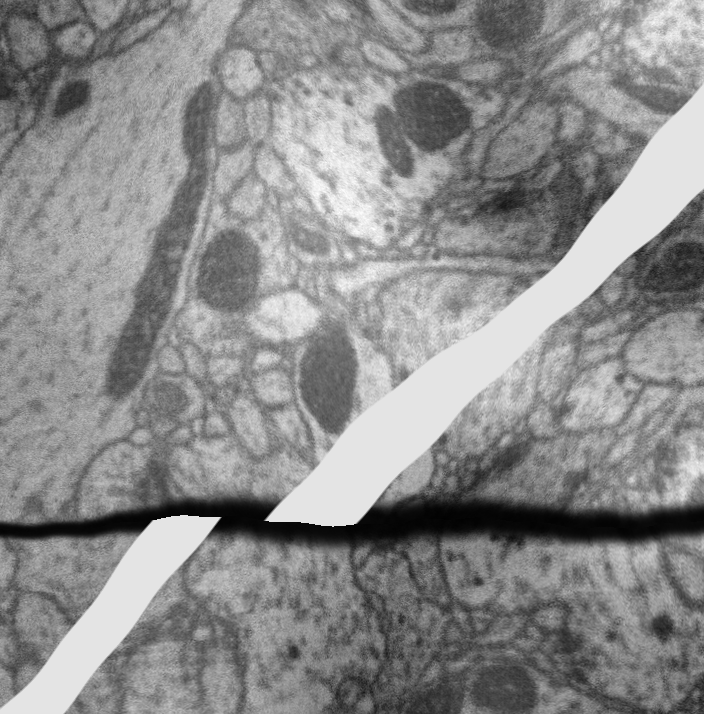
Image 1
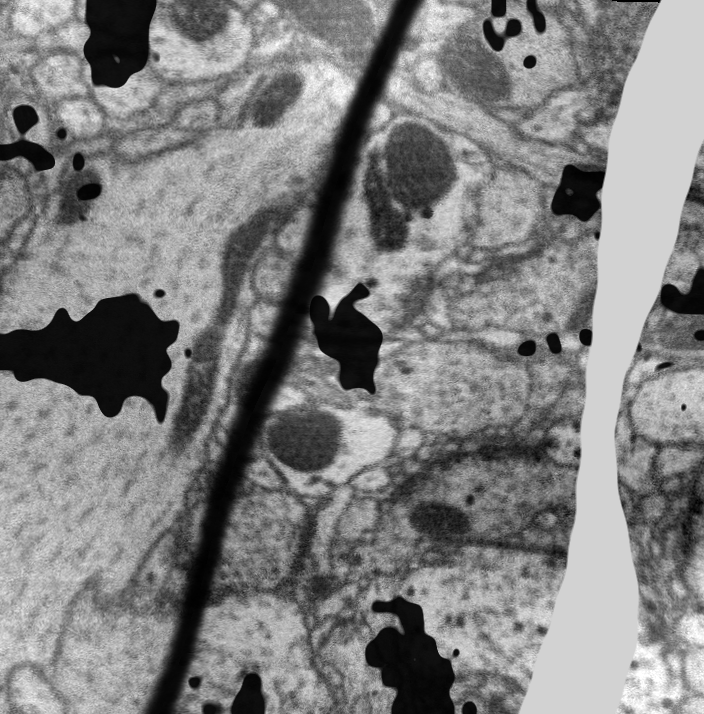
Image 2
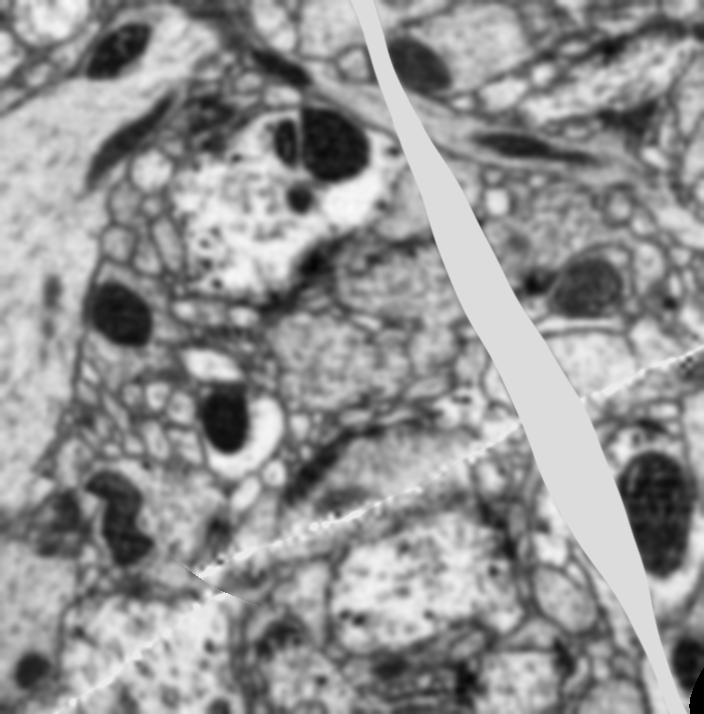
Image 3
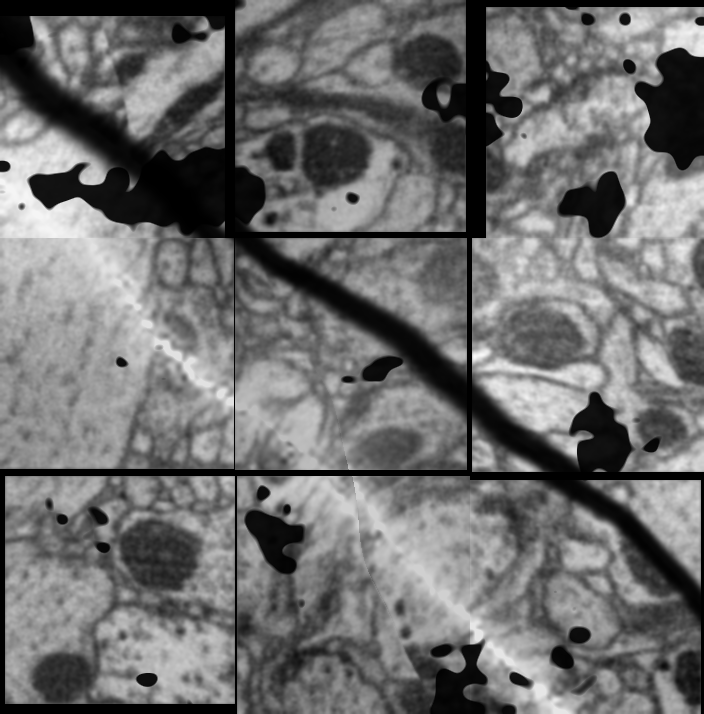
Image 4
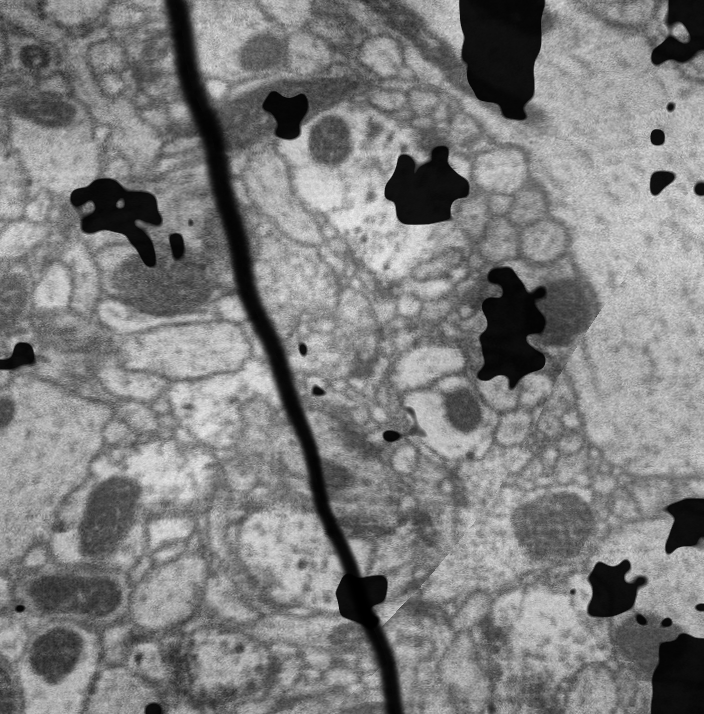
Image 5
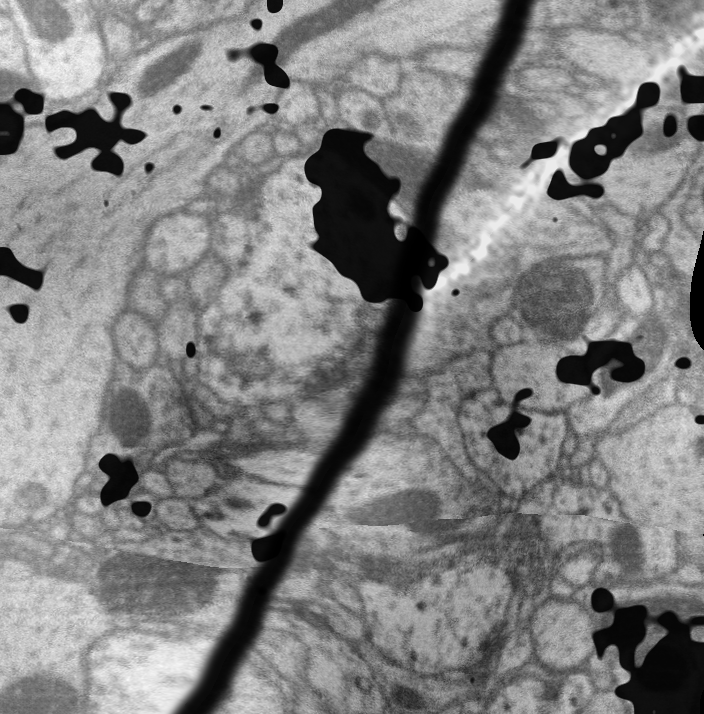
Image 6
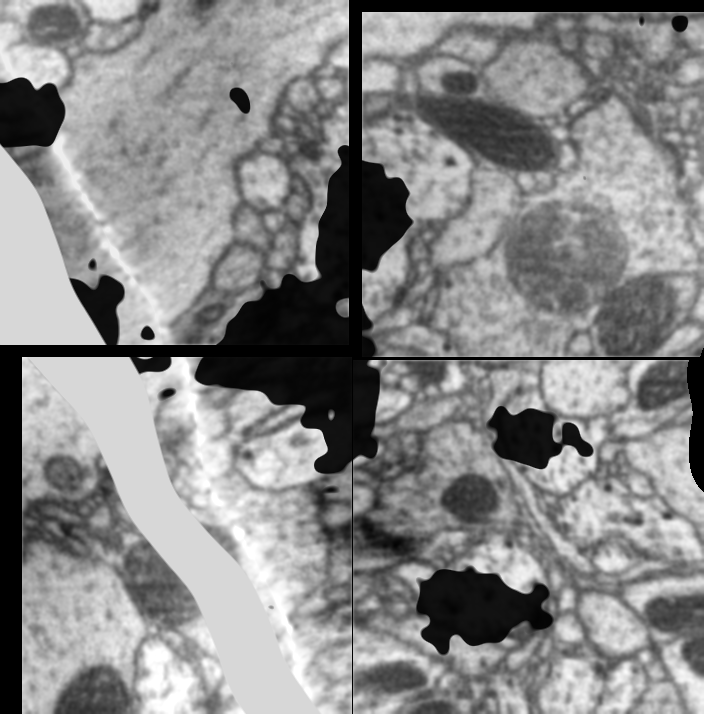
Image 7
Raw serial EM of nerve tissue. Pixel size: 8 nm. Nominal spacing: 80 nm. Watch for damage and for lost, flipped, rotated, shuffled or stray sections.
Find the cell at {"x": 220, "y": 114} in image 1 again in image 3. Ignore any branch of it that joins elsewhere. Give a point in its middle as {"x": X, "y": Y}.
{"x": 125, "y": 203}

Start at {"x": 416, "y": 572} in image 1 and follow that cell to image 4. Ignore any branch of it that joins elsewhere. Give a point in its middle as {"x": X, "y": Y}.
{"x": 354, "y": 618}

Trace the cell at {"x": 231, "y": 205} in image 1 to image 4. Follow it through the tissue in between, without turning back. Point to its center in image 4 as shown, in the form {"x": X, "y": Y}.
{"x": 202, "y": 270}

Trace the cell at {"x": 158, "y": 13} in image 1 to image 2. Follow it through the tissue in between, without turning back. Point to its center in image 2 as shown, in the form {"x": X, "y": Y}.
{"x": 155, "y": 139}

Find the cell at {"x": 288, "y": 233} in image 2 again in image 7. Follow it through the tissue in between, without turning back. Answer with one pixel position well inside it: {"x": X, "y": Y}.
{"x": 264, "y": 177}

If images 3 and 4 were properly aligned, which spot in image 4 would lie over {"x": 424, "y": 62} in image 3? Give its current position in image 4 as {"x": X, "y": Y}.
{"x": 443, "y": 51}

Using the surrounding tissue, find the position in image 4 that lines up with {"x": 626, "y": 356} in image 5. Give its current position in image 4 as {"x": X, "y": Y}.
{"x": 90, "y": 389}

